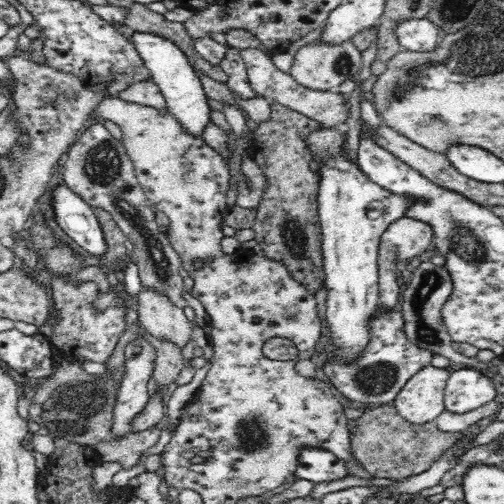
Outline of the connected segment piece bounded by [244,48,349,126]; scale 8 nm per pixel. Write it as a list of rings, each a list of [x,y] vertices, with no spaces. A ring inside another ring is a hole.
[[[248,48],[244,54],[247,65],[247,81],[256,97],[262,97],[285,106],[317,121],[318,124],[345,126],[348,118],[345,100],[349,99],[349,95],[336,93],[332,90],[314,90],[302,86],[290,73],[277,69],[272,59],[266,56],[261,49]]]

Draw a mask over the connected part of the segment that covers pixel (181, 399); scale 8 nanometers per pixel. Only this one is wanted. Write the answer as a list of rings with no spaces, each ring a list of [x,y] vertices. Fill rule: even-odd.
[[[210,363],[205,364],[199,370],[195,370],[192,380],[183,385],[175,385],[171,393],[168,393],[166,400],[166,423],[176,425],[179,423],[183,408],[192,400],[199,390],[203,380],[207,375]]]

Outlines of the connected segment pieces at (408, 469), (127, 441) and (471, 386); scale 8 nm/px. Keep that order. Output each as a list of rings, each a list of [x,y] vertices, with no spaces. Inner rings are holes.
[[[392,404],[379,405],[353,420],[354,426],[350,431],[349,454],[351,458],[363,468],[370,477],[386,478],[391,481],[400,481],[410,476],[416,476],[433,464],[433,462],[461,436],[461,432],[445,432],[436,427],[436,422],[422,424],[412,423],[402,417],[398,409]]]
[[[161,426],[134,431],[126,438],[105,439],[93,448],[102,461],[118,462],[124,470],[130,470],[145,461],[144,454],[158,444],[162,432]]]
[[[467,367],[452,372],[445,386],[444,404],[450,412],[474,410],[497,395],[495,382],[484,371]]]

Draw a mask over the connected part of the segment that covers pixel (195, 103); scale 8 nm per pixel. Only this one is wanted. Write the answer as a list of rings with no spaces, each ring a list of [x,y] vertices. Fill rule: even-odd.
[[[134,33],[131,42],[140,53],[146,68],[156,81],[167,102],[167,108],[185,129],[190,133],[201,136],[204,125],[210,121],[206,103],[206,95],[201,82],[193,71],[193,65],[188,62],[186,55],[171,40],[166,40],[156,34]]]

